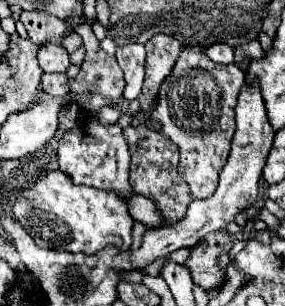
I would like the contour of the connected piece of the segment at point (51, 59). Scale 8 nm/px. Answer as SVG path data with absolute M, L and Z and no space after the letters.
M59 43L41 45L37 53L37 61L45 73L65 73L71 65L67 51Z

